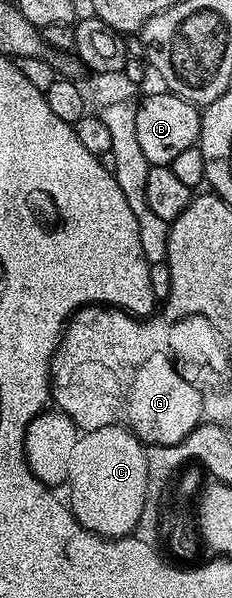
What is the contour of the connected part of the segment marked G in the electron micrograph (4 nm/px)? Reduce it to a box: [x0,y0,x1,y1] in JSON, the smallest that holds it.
[113,351,202,447]

